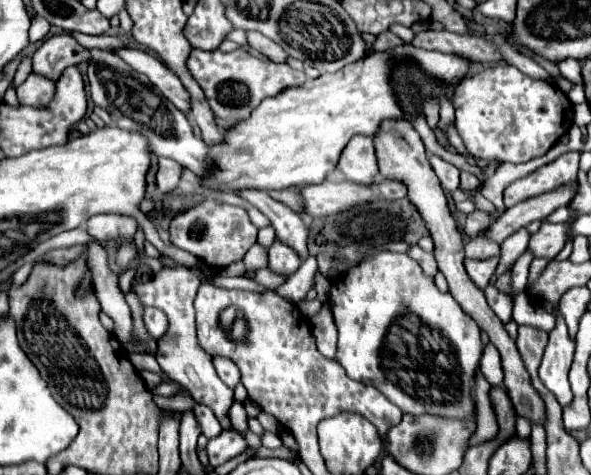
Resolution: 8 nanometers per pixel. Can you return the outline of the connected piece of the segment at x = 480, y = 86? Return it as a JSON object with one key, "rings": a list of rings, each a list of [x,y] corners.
{"rings":[[[512,65],[490,67],[454,89],[456,129],[470,155],[484,161],[526,163],[544,155],[573,124],[573,104],[556,85],[532,79]]]}

